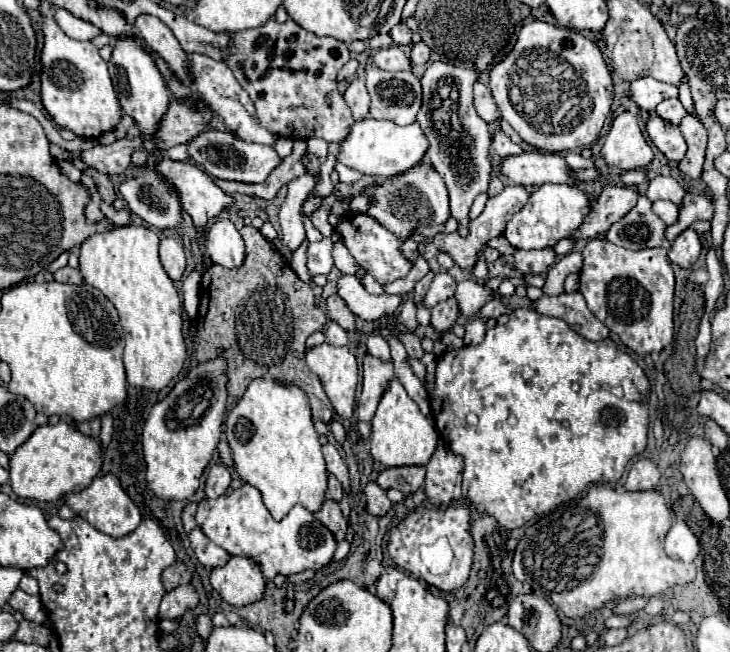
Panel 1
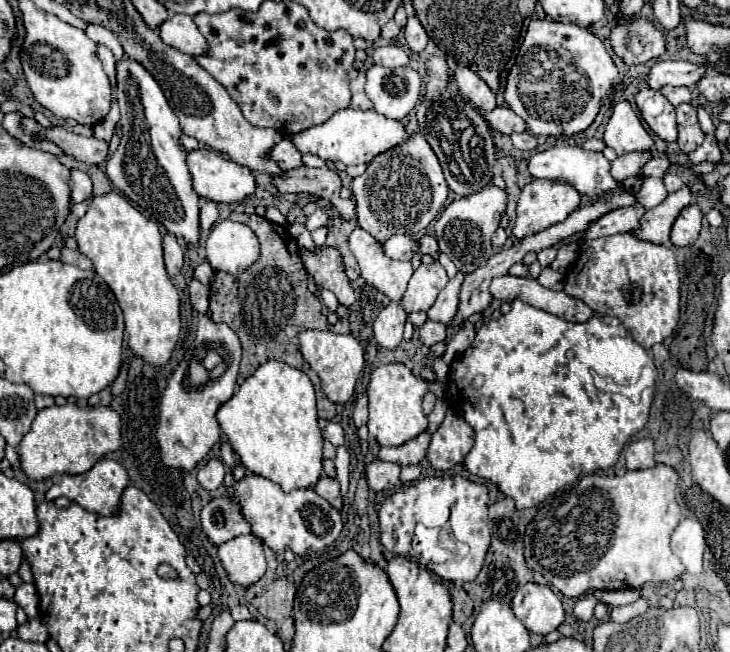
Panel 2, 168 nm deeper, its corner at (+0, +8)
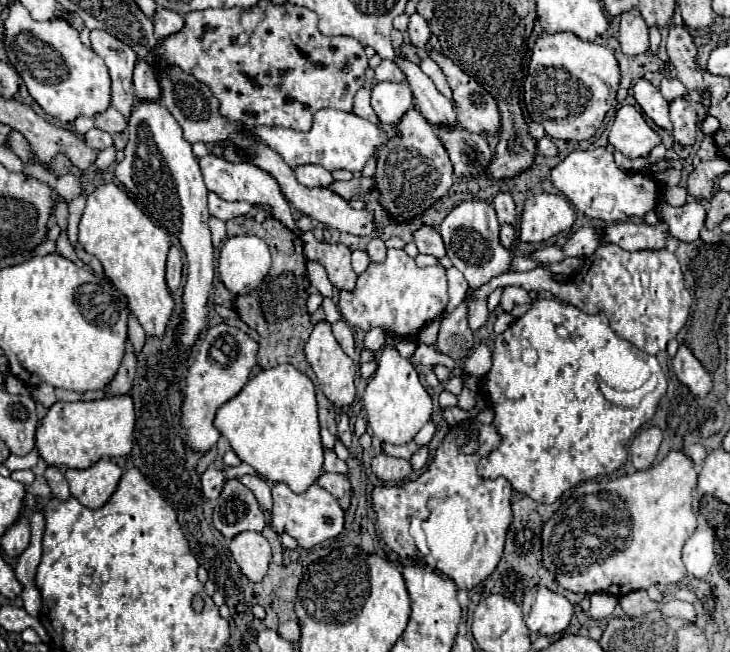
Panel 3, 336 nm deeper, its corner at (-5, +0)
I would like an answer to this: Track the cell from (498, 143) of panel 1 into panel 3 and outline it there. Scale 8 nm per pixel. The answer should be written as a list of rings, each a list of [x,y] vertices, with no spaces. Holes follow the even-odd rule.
[[[543,137],[543,139],[537,141],[537,153],[543,155],[543,157],[555,157],[555,155],[559,153],[559,149],[557,149],[557,145],[553,143],[551,137]]]

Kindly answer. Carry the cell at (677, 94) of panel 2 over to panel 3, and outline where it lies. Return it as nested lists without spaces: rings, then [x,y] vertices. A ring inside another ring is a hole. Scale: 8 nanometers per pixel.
[[[665,77],[665,79],[661,79],[659,89],[661,89],[661,95],[663,95],[667,101],[673,101],[673,99],[683,97],[683,95],[687,93],[687,89],[683,89],[683,83],[681,83],[679,79],[675,79],[675,77]]]

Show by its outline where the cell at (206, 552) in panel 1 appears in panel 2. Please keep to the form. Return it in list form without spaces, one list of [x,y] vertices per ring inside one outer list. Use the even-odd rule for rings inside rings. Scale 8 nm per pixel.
[[[216,497],[212,499],[200,513],[202,531],[206,533],[208,541],[214,547],[220,547],[222,543],[248,535],[250,525],[240,513],[240,507],[230,501],[230,497]]]

